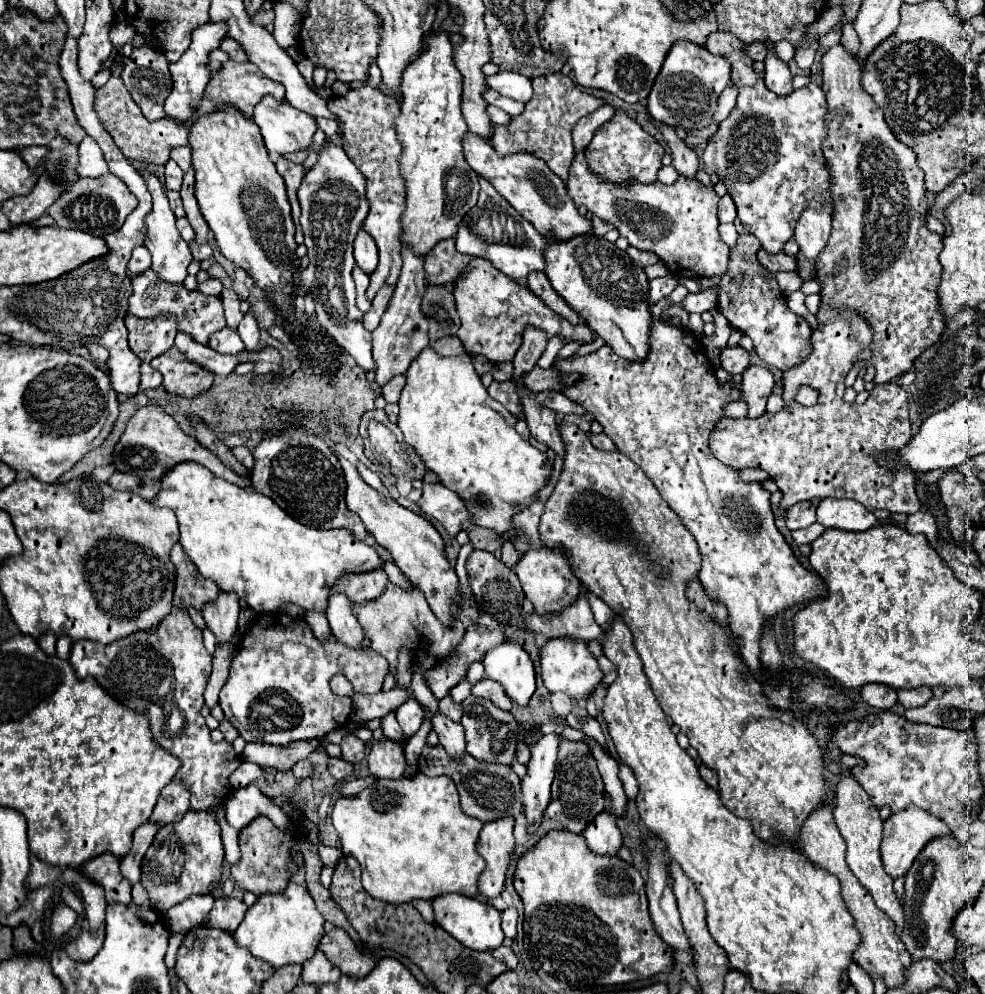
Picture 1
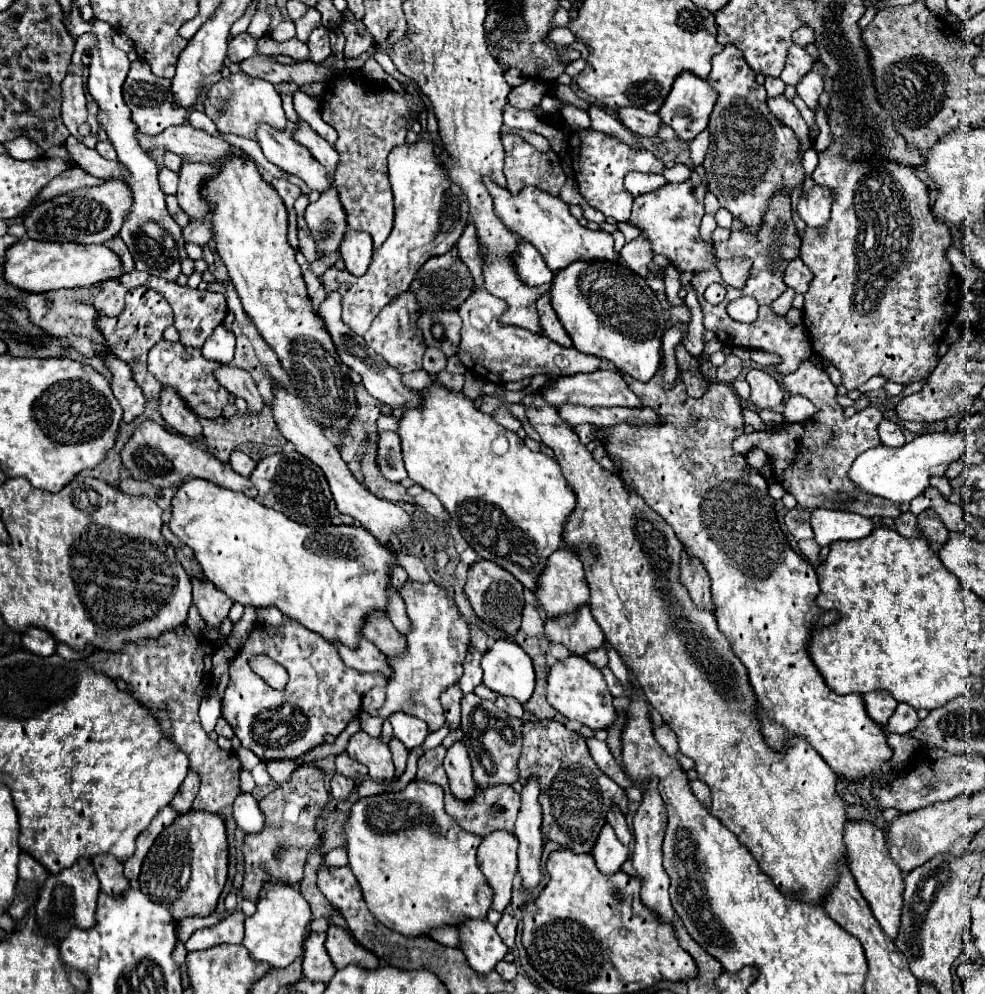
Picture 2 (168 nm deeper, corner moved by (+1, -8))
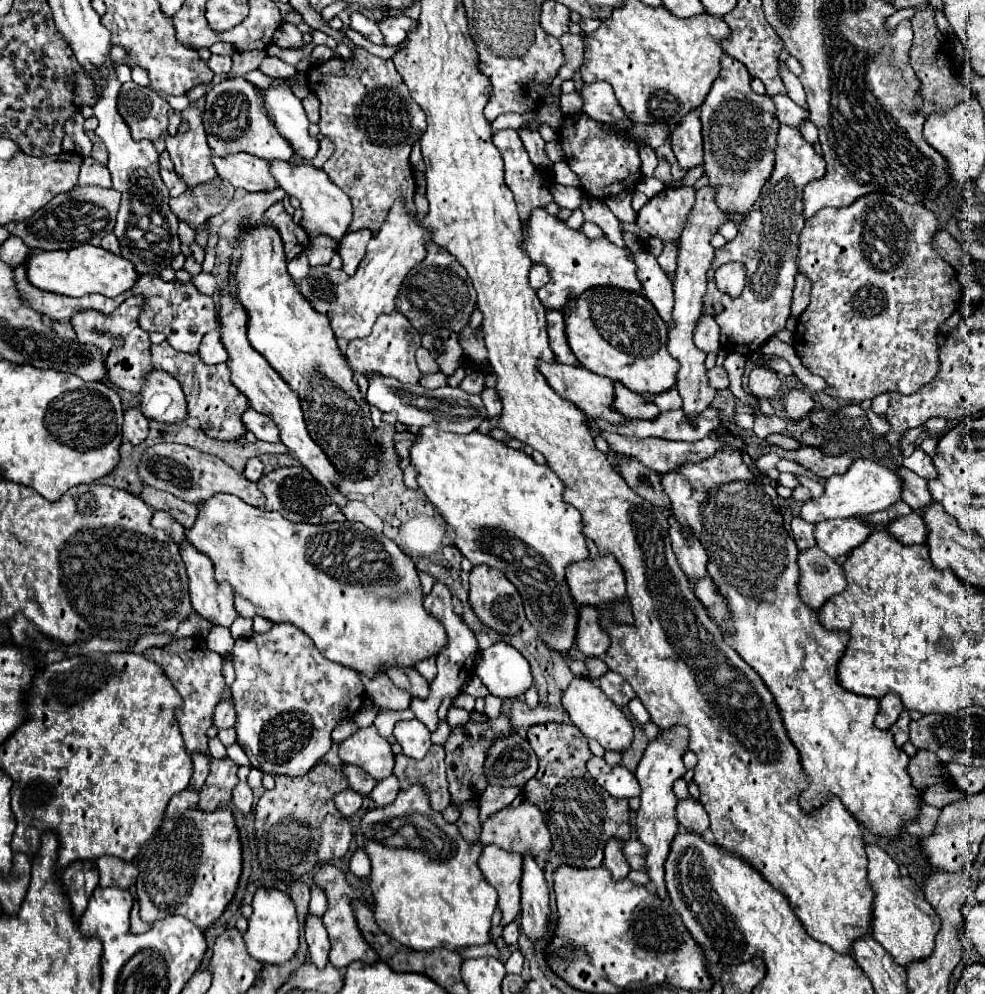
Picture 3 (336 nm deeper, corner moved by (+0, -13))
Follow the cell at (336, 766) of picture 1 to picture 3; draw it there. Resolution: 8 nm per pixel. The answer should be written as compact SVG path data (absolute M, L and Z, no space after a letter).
M345 789L345 793L339 793L335 797L335 805L337 809L343 813L343 817L351 817L361 809L363 797L359 793L355 793L353 789Z

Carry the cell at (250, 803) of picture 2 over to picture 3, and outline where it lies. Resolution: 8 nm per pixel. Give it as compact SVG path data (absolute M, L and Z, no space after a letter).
M239 781L233 789L233 803L235 807L241 811L241 813L249 813L251 811L251 803L253 803L253 793L251 793L251 787L243 781Z

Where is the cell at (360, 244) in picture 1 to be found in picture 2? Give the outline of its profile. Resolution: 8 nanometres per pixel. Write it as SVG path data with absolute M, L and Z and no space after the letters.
M348 230L344 234L340 254L350 274L364 276L364 272L368 270L368 264L372 262L372 238L366 232Z

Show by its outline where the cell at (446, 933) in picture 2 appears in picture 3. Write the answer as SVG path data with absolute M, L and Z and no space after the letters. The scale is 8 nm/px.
M487 943L487 945L479 945L479 947L467 947L467 949L461 949L461 957L497 957L499 959L499 951L493 943Z

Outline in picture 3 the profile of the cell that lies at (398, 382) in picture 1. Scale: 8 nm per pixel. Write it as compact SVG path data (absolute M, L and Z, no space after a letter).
M435 373L435 375L423 375L419 383L421 383L423 387L427 387L427 389L437 389L437 387L447 385L447 379L445 379L443 373Z

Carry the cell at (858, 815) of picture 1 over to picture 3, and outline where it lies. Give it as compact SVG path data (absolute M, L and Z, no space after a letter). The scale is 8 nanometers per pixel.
M867 845L869 857L869 883L875 891L875 905L873 905L873 937L881 943L885 951L901 965L909 965L911 961L927 959L935 947L935 935L939 933L941 919L937 917L935 909L929 905L923 895L915 889L915 881L911 877L901 877L897 863L877 845Z

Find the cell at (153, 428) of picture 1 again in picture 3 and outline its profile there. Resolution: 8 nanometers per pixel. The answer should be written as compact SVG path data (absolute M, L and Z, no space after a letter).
M159 443L159 445L149 447L141 459L139 475L145 485L169 491L175 497L195 503L195 505L205 503L209 497L213 497L217 493L237 495L239 499L243 499L245 503L249 503L253 507L265 505L265 495L245 475L237 473L235 469L231 469L225 461L217 459L215 455L205 455L197 449L177 445L177 443Z

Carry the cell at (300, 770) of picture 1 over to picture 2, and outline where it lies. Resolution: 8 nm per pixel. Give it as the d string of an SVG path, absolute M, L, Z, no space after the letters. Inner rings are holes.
M304 764L292 774L288 782L280 784L278 790L260 800L260 808L266 814L266 828L258 834L246 834L242 846L244 852L242 896L246 900L258 902L258 894L268 880L276 880L282 884L298 884L304 878L304 864L308 854L312 850L318 850L322 844L322 838L316 832L316 818L320 816L328 800L330 796L324 788L324 774L314 764ZM292 858L298 858L302 866L284 864L290 862Z

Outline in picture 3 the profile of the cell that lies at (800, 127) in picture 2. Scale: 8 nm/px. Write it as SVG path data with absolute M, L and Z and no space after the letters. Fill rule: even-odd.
M781 125L777 133L775 167L769 183L761 189L761 195L753 203L753 209L743 215L739 233L723 249L715 251L713 267L707 273L707 293L703 297L705 315L711 315L719 325L721 349L751 355L775 333L785 329L785 321L791 313L791 291L797 275L797 239L803 229L803 187L809 181L825 175L823 157L815 155L813 147L793 127ZM731 261L739 261L747 269L747 285L743 293L733 299L721 293L715 285L715 271ZM721 301L723 311L715 313L711 303Z

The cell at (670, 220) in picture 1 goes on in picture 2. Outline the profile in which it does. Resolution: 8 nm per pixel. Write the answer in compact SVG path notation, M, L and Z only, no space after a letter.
M690 180L680 184L666 184L654 192L634 198L630 224L636 226L652 246L654 254L664 254L680 272L704 272L708 268L717 268L724 283L728 286L743 288L750 272L749 258L716 260L714 246L702 240L700 220L704 216L704 194L706 186L692 186Z

